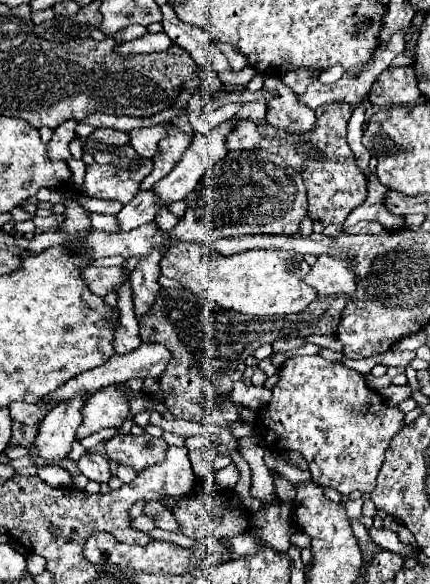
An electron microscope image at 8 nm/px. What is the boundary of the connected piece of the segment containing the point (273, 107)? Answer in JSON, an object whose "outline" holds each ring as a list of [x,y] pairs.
{"outline":[[[265,77],[263,97],[267,101],[267,123],[293,133],[307,133],[315,125],[315,113],[283,85],[279,77]]]}

